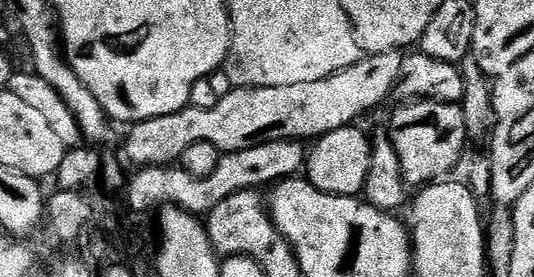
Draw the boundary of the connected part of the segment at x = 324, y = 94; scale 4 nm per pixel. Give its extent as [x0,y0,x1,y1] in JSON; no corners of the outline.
[127,51,404,167]

